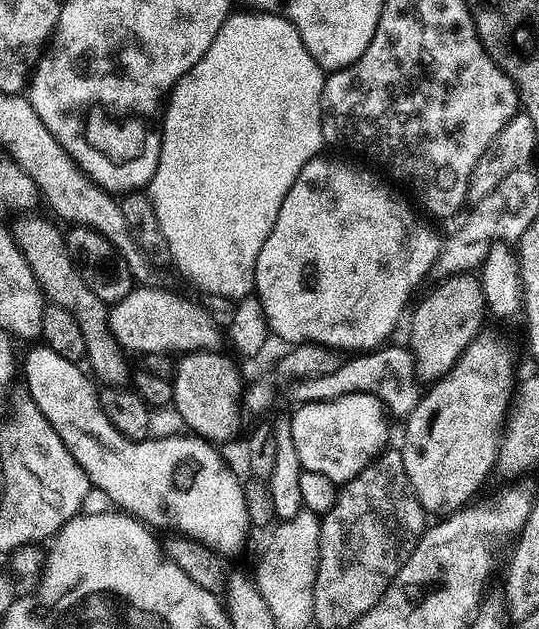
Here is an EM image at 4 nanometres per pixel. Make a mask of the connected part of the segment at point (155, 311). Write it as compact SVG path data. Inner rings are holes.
M155 286L132 288L120 302L110 307L108 324L113 336L127 352L136 350L139 354L182 356L194 354L196 350L218 351L225 334L219 331L215 318L203 306L198 306L191 298L182 298L171 290L158 290Z

